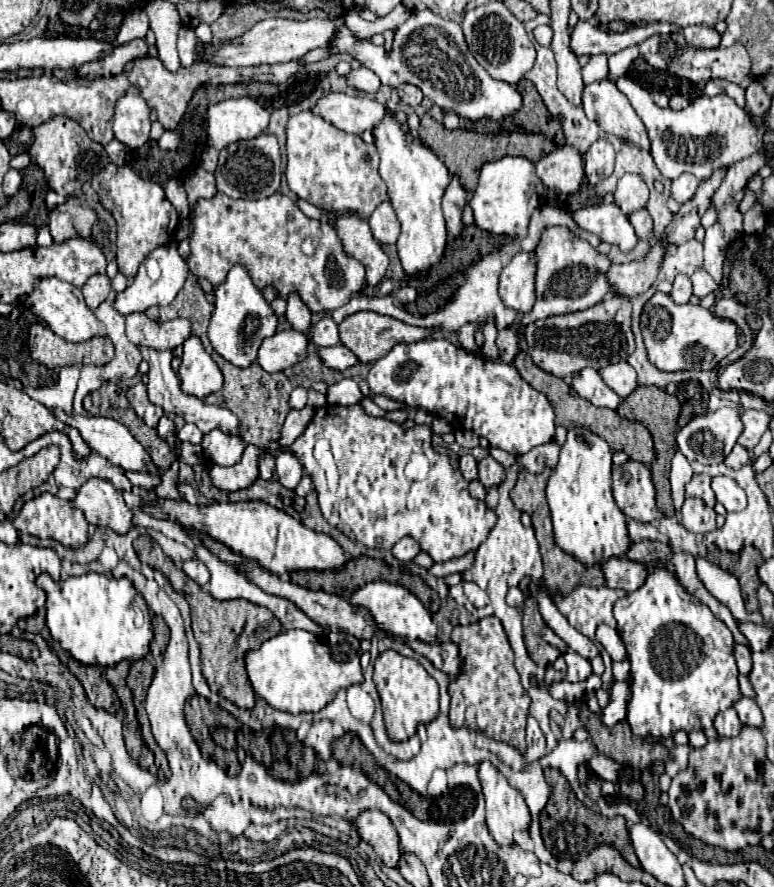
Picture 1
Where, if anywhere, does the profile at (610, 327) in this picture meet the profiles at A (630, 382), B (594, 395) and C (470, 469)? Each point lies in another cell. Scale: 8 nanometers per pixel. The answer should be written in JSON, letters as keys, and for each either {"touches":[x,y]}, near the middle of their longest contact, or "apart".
{"A":{"touches":[612,363]},"B":{"touches":[583,370]},"C":"apart"}

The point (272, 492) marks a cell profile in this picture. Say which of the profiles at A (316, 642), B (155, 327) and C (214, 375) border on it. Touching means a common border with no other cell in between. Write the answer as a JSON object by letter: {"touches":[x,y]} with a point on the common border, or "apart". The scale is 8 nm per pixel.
{"A":"apart","B":"apart","C":"apart"}

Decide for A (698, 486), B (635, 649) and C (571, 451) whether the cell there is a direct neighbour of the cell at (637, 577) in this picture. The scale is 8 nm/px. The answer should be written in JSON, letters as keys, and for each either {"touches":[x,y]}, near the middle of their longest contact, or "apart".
{"A":"apart","B":{"touches":[643,582]},"C":{"touches":[613,557]}}

